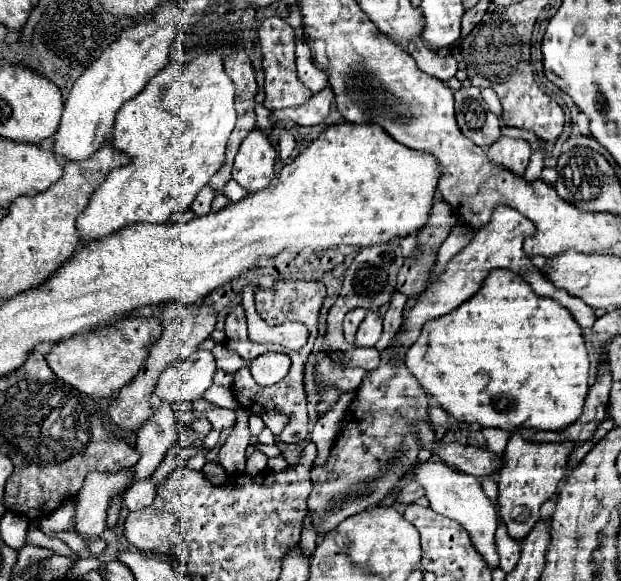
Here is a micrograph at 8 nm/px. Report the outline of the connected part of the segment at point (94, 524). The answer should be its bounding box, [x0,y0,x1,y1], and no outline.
[76,468,134,536]

